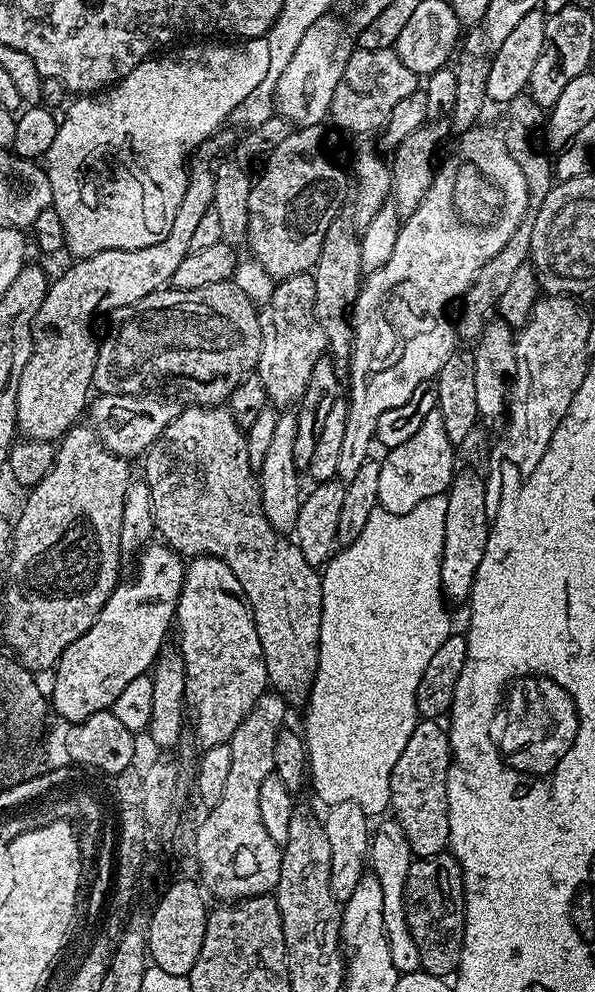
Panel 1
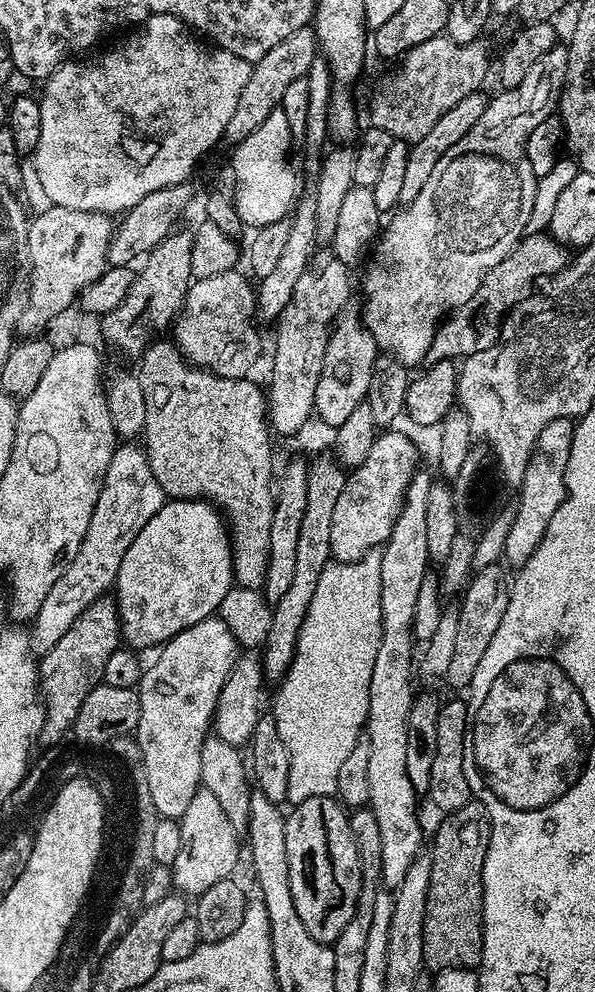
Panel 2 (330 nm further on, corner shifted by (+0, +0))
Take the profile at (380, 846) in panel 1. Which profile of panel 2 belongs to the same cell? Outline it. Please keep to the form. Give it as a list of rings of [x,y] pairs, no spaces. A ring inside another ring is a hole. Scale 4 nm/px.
[[[424,470],[413,476],[390,538],[379,553],[382,638],[368,683],[366,739],[370,742],[370,798],[367,807],[372,809],[382,834],[382,880],[388,886],[398,886],[422,852],[420,820],[416,817],[418,794],[414,786],[410,786],[410,774],[406,774],[406,734],[414,699],[414,602],[418,602],[418,590],[430,569],[426,546],[426,498],[433,483],[433,477],[428,477]]]

